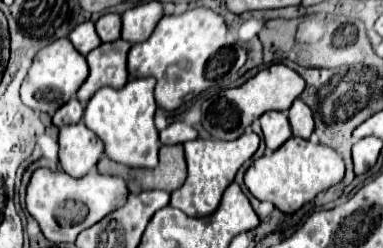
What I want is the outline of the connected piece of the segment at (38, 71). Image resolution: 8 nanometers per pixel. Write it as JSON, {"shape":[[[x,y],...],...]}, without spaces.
{"shape":[[[63,37],[39,49],[39,53],[35,55],[33,65],[21,85],[21,101],[33,111],[45,111],[53,115],[61,105],[65,105],[71,97],[75,97],[77,89],[83,85],[87,75],[89,75],[89,69],[87,69],[85,57],[79,51],[75,51],[75,47],[67,37]]]}

